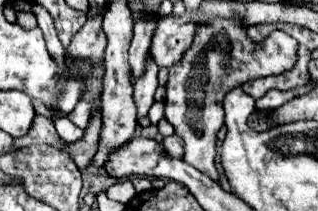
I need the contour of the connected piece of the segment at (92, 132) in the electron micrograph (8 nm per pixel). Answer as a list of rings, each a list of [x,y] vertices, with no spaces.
[[[101,111],[95,113],[93,121],[89,123],[85,137],[71,143],[71,147],[67,147],[65,153],[69,153],[69,157],[75,159],[79,169],[87,169],[91,163],[91,157],[97,153],[97,137],[99,137],[99,129],[101,129]]]

